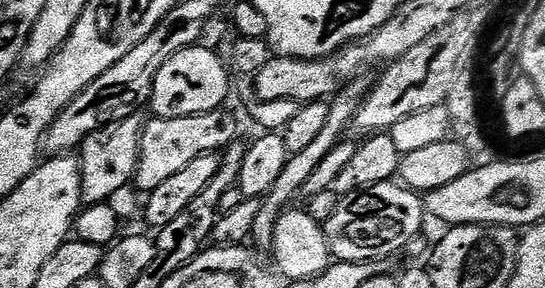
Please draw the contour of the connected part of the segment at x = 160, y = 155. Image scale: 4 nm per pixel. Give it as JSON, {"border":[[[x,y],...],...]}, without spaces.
{"border":[[[217,110],[206,114],[194,114],[186,118],[149,119],[144,125],[144,133],[140,139],[140,157],[138,158],[138,166],[134,177],[135,187],[140,187],[141,193],[150,193],[158,186],[162,186],[162,182],[166,182],[174,174],[178,174],[178,170],[183,170],[189,162],[194,162],[194,158],[198,158],[207,152],[220,152],[233,143],[237,139],[236,116],[232,112],[224,111]]]}

